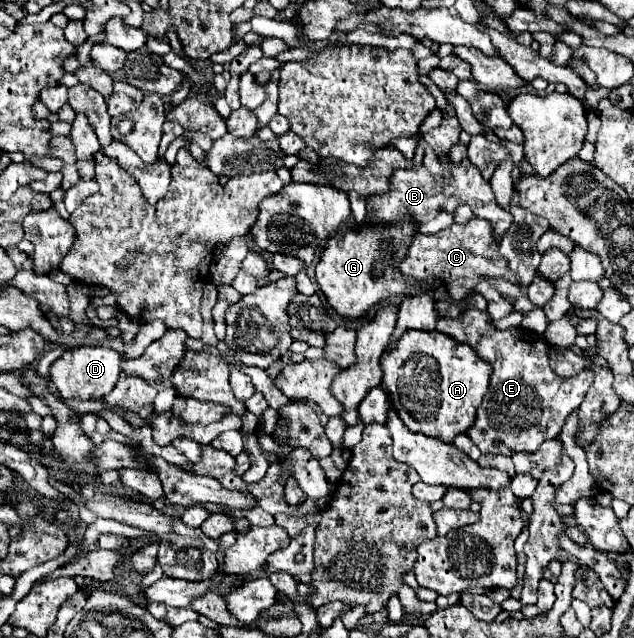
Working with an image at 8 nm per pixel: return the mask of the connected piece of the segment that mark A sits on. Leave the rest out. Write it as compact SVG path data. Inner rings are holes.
M410 329L402 335L394 351L380 357L382 383L392 409L410 431L438 437L452 443L456 435L466 433L476 421L476 409L488 393L492 369L476 357L474 349L458 343L444 333L426 333Z

